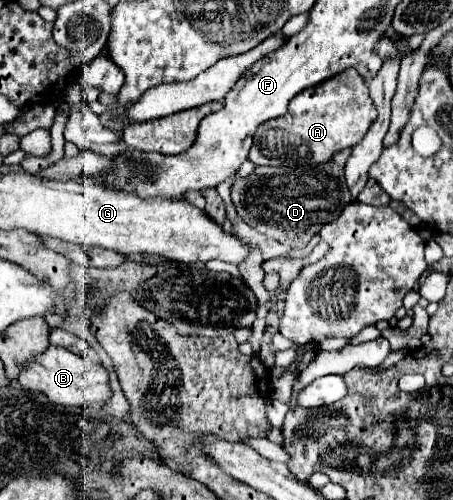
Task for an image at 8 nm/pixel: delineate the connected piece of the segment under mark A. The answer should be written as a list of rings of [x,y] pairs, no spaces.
[[[345,70],[345,72],[337,74],[335,78],[329,78],[321,84],[311,86],[311,88],[303,90],[301,94],[297,94],[297,98],[293,98],[293,102],[289,104],[289,110],[285,116],[275,118],[273,122],[261,124],[253,136],[249,160],[255,166],[261,166],[261,164],[263,166],[299,166],[299,164],[329,162],[335,152],[361,142],[361,138],[365,138],[365,134],[367,134],[369,126],[375,122],[375,118],[377,118],[377,110],[369,98],[369,88],[367,88],[365,80],[361,78],[361,74],[357,74],[357,70]]]

